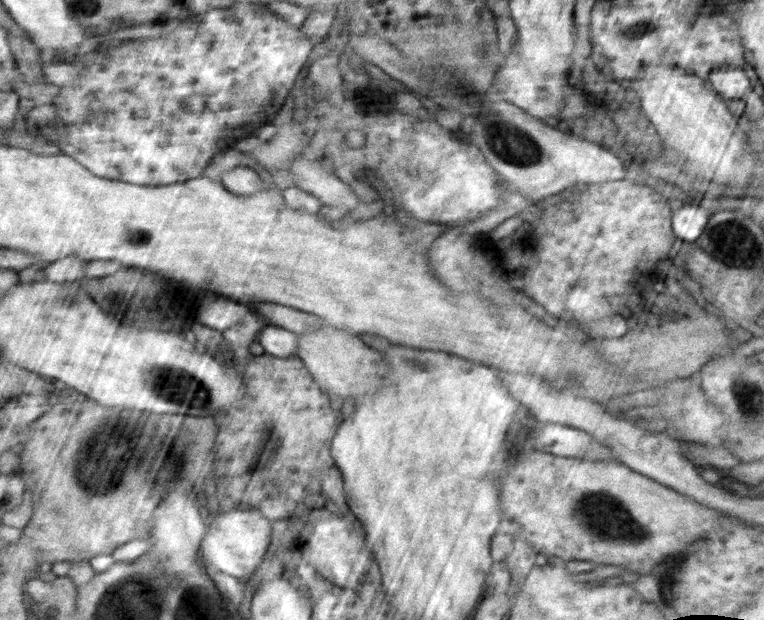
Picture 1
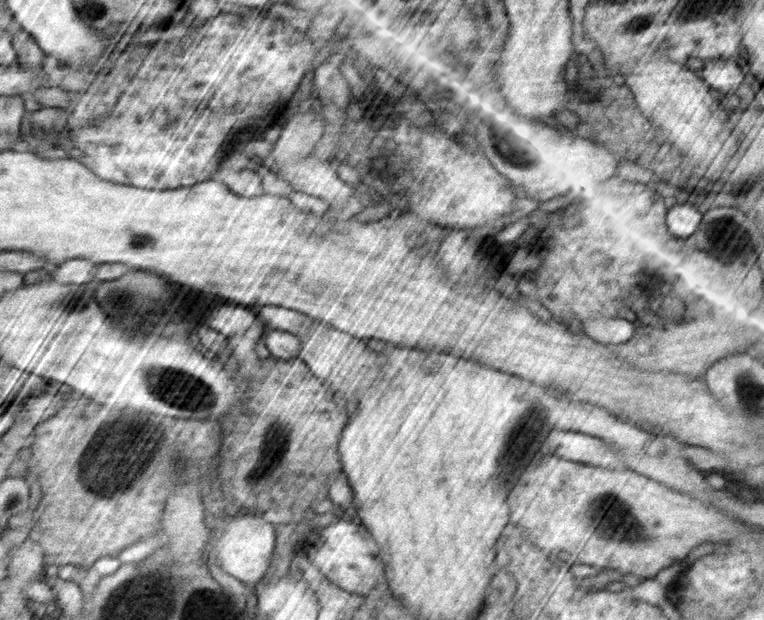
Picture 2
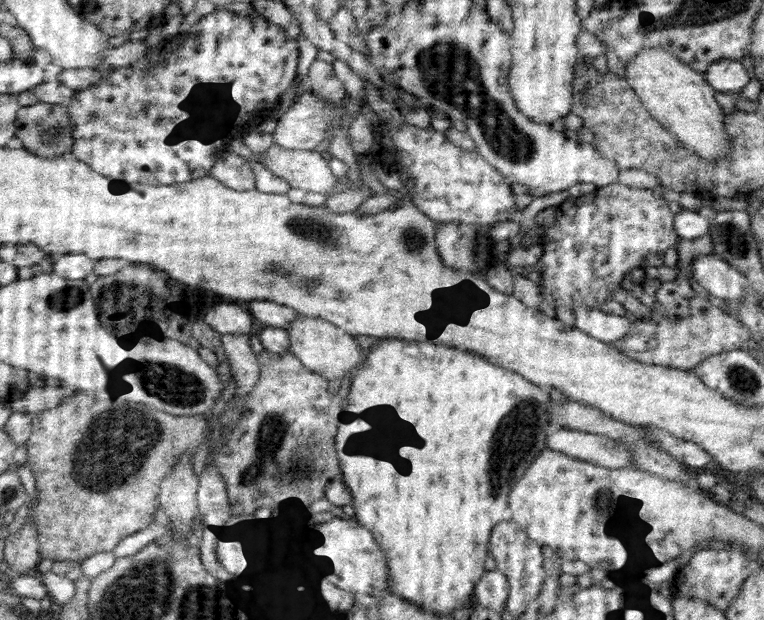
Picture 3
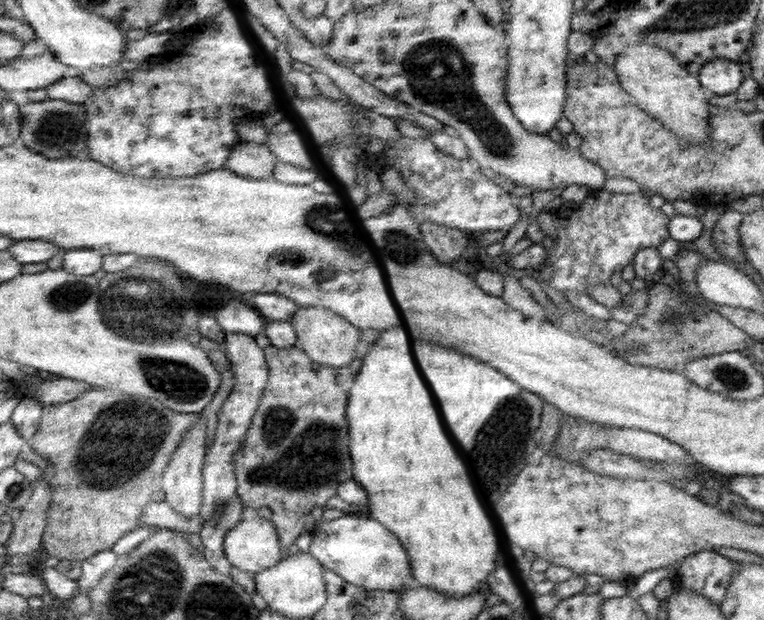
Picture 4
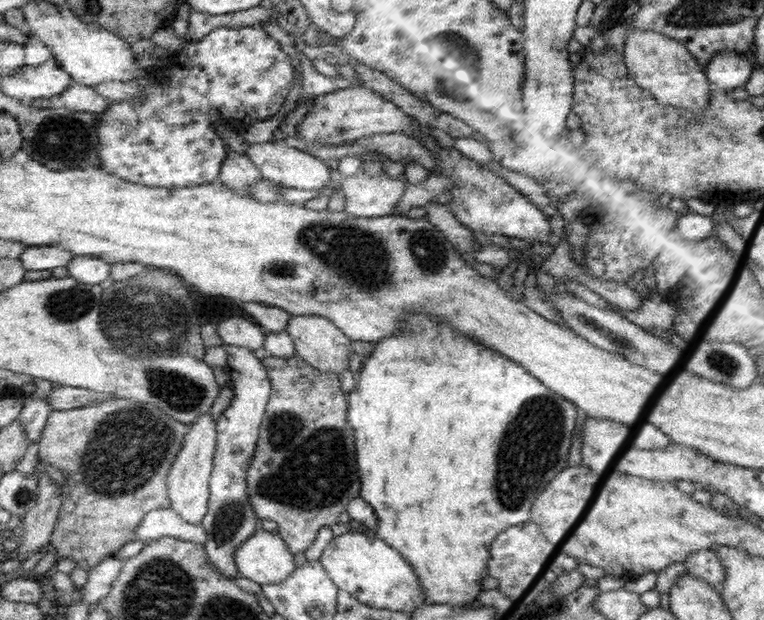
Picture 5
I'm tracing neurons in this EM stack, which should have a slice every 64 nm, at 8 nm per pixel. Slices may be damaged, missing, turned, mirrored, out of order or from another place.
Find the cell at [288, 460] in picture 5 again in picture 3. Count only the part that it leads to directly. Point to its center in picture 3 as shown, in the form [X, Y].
[284, 452]

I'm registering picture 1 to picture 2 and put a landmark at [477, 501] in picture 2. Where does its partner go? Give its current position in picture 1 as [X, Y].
[471, 497]

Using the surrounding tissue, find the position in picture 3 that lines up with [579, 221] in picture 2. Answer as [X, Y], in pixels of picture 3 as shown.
[573, 218]

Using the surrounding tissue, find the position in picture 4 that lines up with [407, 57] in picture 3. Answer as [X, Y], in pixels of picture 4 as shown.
[394, 64]

